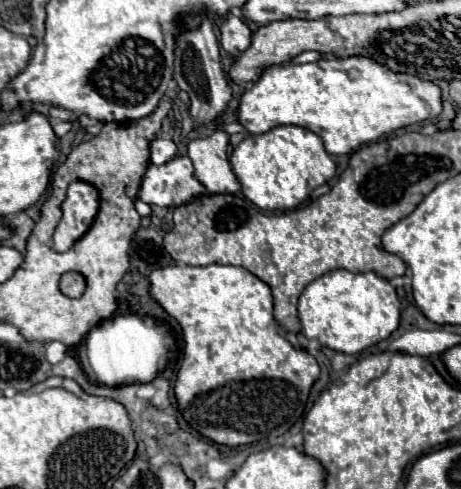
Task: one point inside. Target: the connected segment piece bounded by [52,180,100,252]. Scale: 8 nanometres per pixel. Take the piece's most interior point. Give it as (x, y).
(79, 209)

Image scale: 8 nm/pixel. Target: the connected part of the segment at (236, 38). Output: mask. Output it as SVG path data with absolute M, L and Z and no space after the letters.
M228 12L224 18L218 18L220 34L222 34L222 46L230 56L236 56L244 52L250 46L252 30L246 26L246 22L232 12Z

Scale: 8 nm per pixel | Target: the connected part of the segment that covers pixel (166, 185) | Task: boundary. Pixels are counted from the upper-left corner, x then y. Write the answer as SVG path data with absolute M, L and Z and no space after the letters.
M180 156L162 166L152 164L146 170L138 200L150 206L182 206L200 194L206 194L206 190L194 178L192 162L188 156Z

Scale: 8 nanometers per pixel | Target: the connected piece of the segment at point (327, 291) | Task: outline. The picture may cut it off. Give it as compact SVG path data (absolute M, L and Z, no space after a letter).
M332 270L316 278L298 298L298 318L302 334L316 338L324 348L356 354L386 340L400 324L400 300L388 280L374 272L354 274L348 270Z

